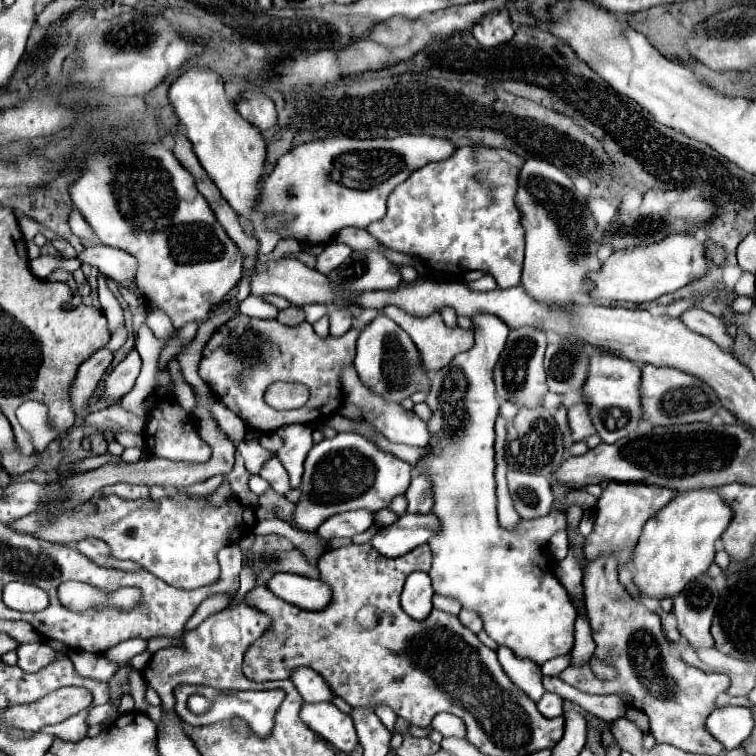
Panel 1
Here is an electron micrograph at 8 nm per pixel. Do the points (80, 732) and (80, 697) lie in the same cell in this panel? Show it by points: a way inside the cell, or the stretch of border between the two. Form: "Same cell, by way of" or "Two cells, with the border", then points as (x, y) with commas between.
Two cells, with the border (41, 731), (43, 727), (59, 724), (75, 716), (78, 712), (89, 709)

